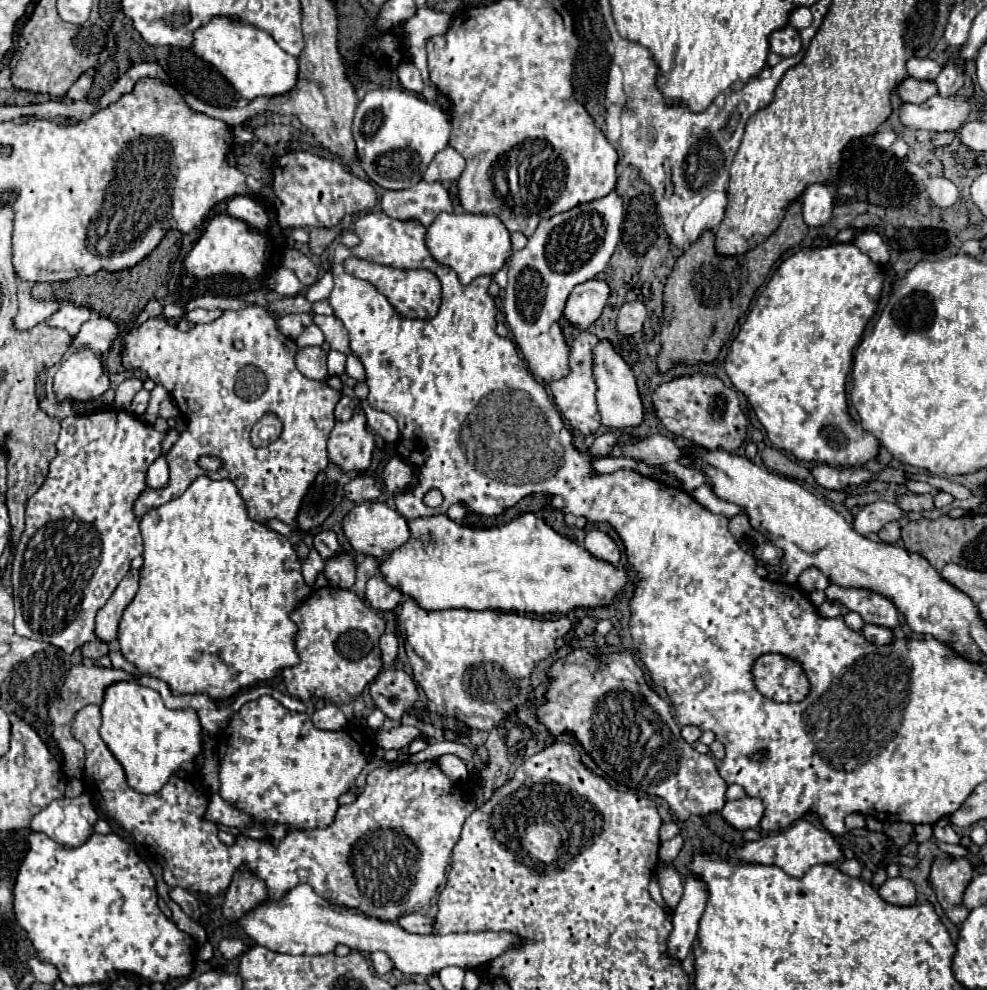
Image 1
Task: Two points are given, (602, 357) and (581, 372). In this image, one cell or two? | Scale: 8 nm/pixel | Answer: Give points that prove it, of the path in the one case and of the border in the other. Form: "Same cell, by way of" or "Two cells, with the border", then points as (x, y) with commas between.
Two cells, with the border (598, 340), (593, 348), (593, 378), (594, 383), (597, 385), (595, 396), (602, 428)

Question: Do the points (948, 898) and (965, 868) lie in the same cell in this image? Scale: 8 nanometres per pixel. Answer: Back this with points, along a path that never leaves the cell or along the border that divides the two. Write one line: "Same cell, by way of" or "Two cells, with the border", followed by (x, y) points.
Same cell, by way of (965, 878)

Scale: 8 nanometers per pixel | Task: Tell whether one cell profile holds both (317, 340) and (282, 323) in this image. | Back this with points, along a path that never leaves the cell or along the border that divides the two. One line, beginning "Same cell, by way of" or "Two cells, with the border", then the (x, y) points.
Two cells, with the border (296, 340), (299, 337), (299, 334), (301, 334), (301, 332), (303, 332), (303, 330), (307, 328), (307, 326), (310, 326), (312, 323), (315, 322)

